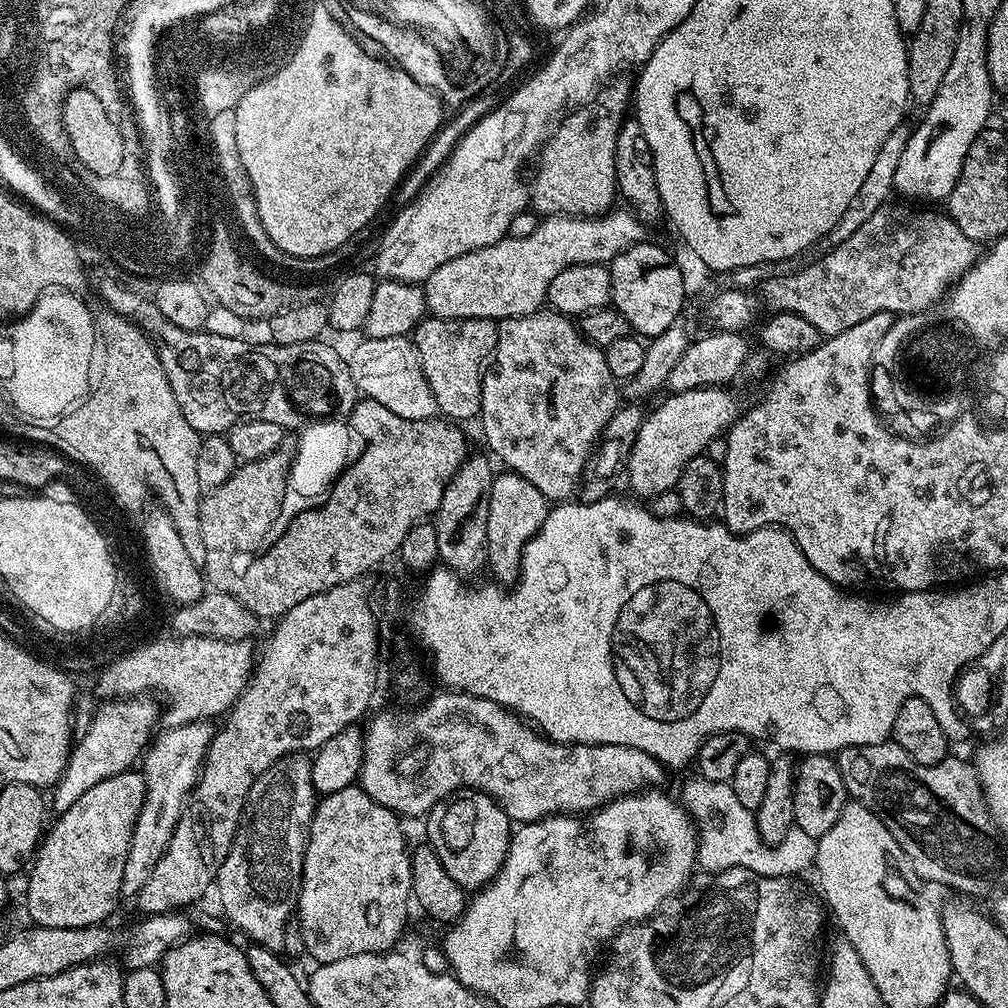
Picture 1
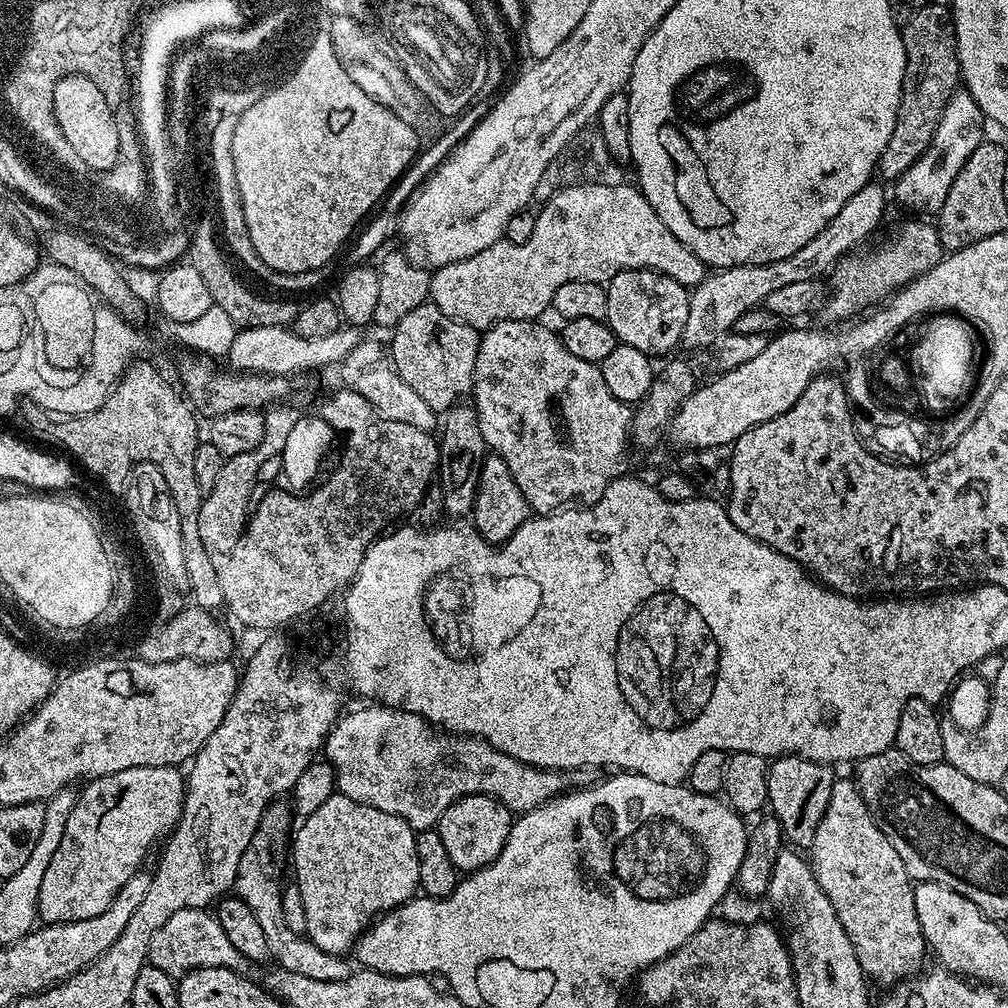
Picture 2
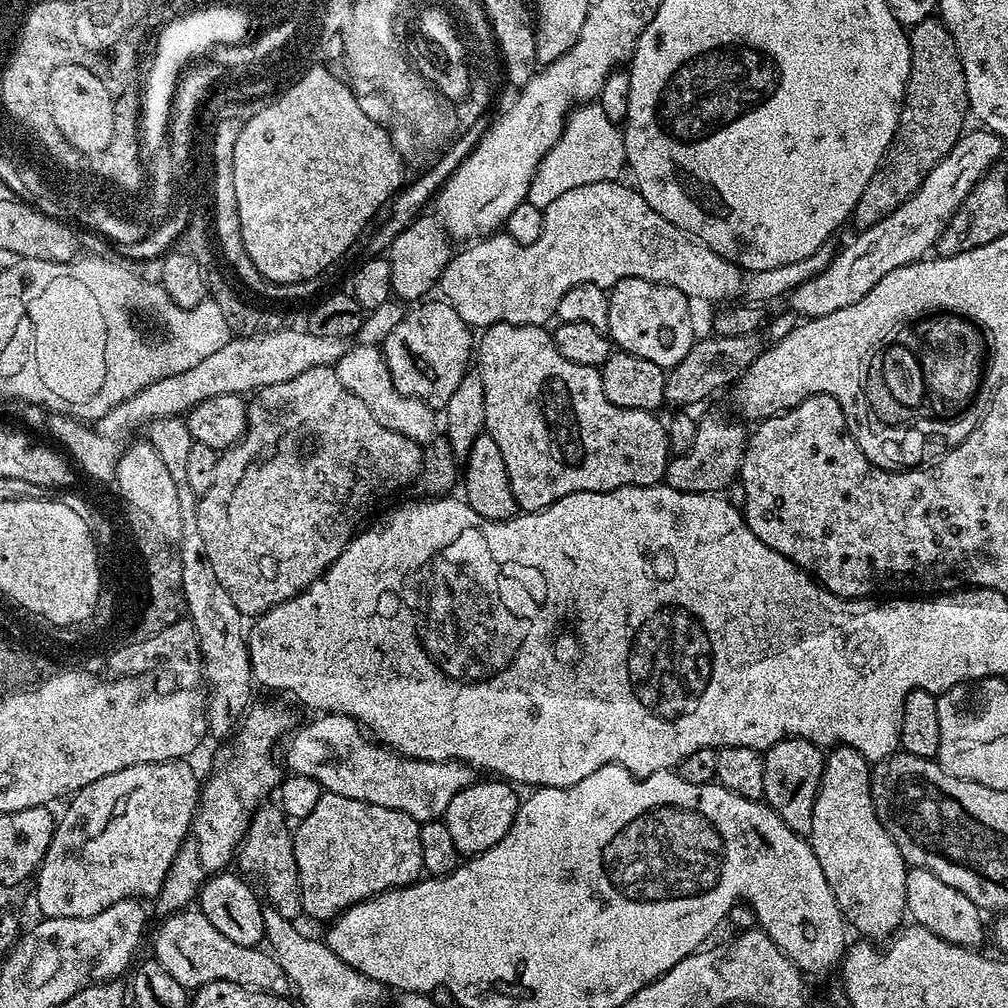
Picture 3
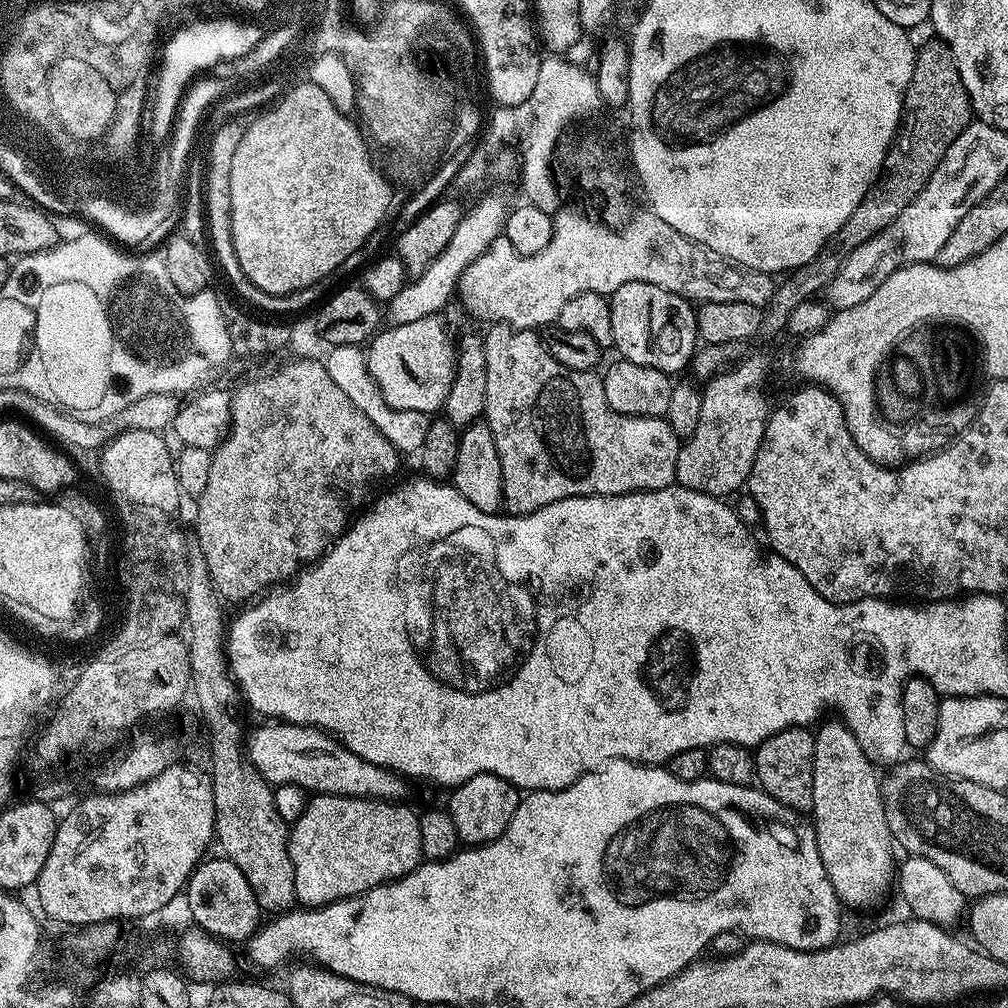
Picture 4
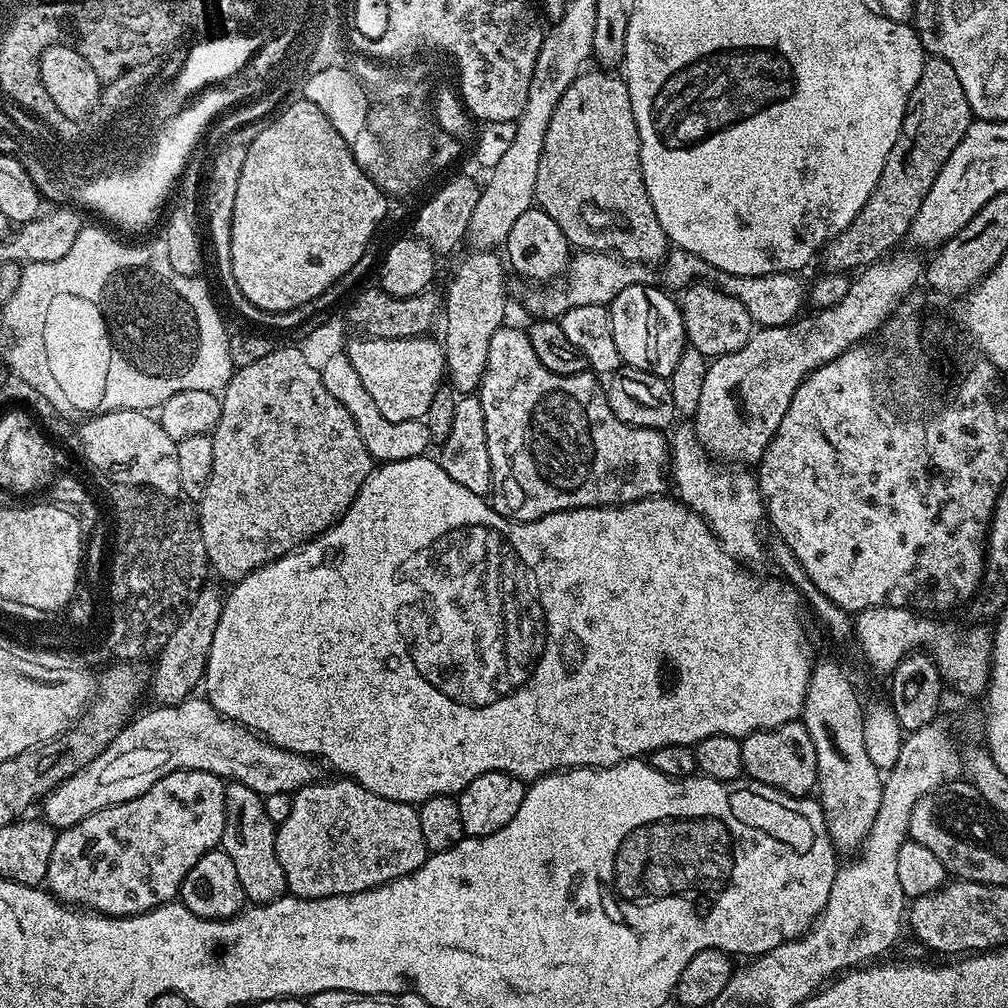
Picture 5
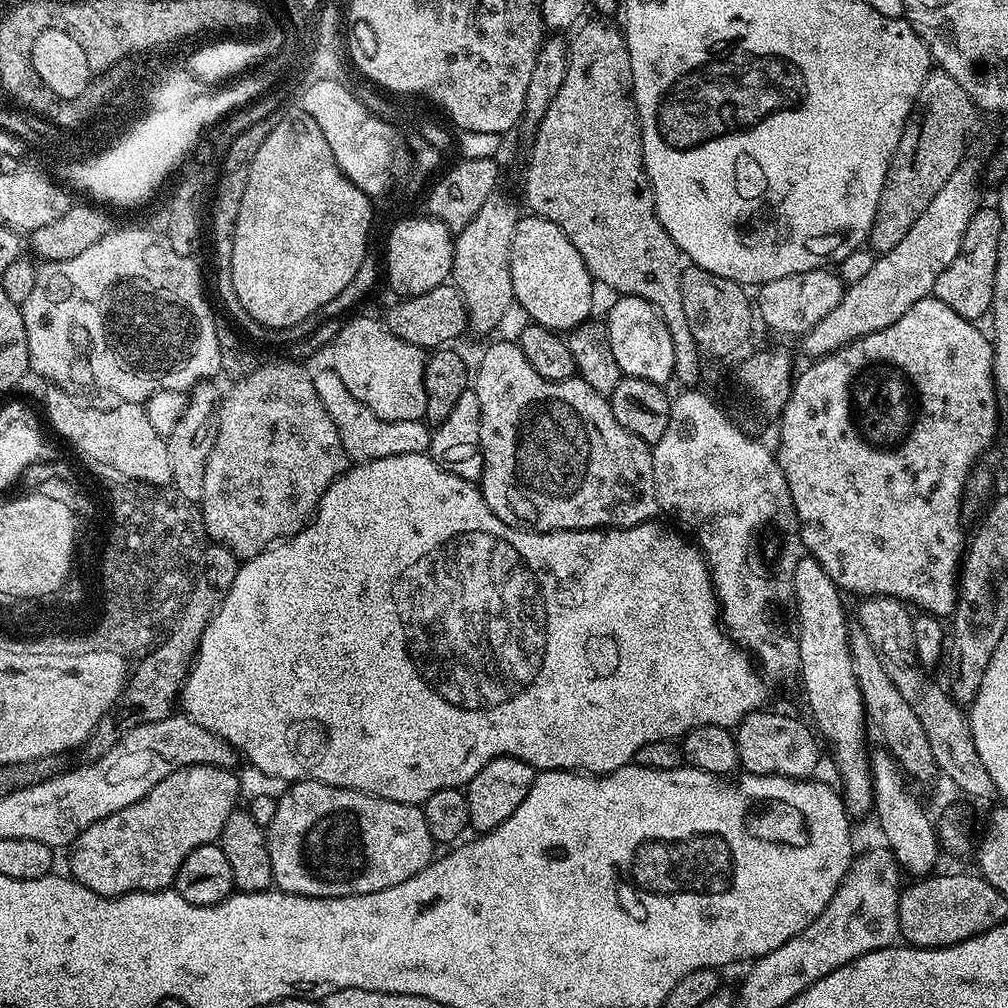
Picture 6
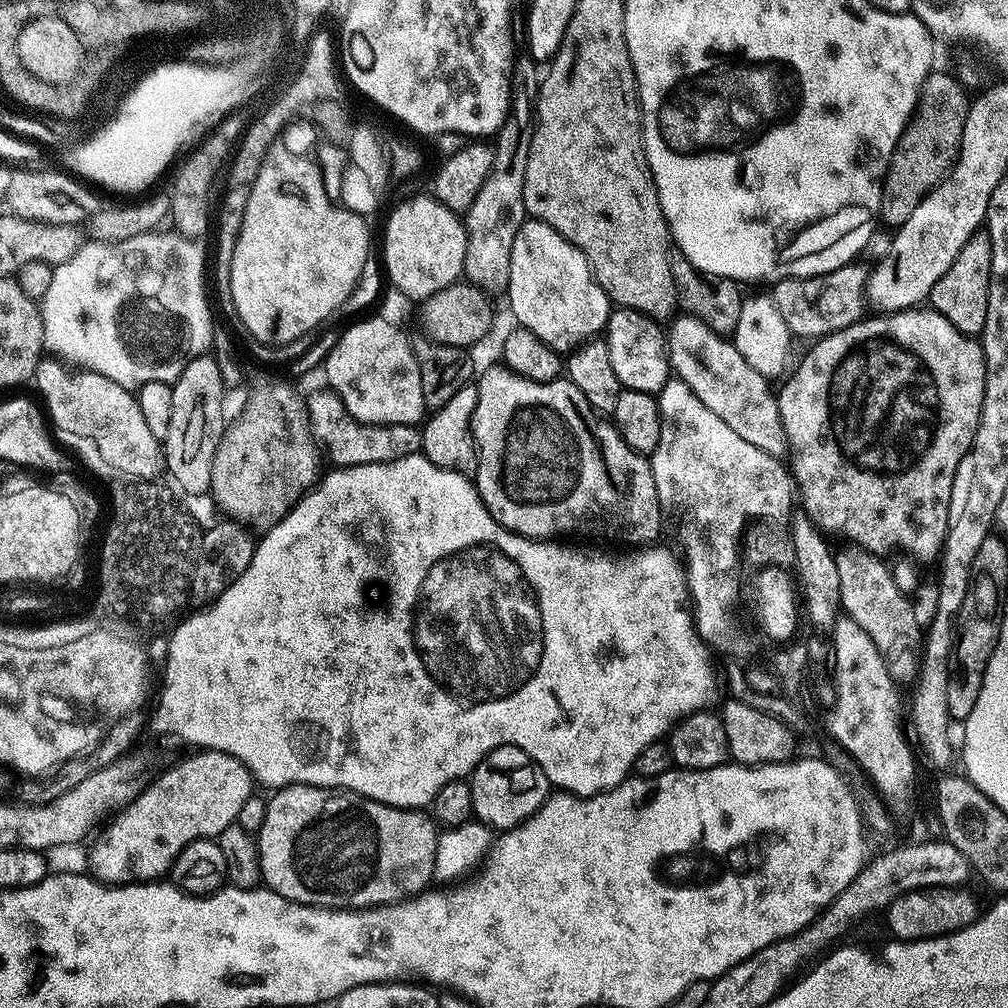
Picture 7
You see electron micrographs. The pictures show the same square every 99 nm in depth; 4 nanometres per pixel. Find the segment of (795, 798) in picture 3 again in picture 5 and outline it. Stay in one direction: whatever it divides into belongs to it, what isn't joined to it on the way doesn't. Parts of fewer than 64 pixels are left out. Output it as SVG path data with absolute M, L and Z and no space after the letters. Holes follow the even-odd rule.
M799 719L786 722L782 726L752 732L740 740L740 745L742 746L742 762L747 779L757 780L766 786L774 786L777 792L785 792L792 797L807 796L817 787L818 754L814 754L814 738L810 738L806 726Z

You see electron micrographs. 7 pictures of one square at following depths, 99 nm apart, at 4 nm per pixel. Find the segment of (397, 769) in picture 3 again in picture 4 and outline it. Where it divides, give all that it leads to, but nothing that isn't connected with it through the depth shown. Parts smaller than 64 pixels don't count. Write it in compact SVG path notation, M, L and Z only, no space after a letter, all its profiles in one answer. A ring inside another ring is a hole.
M264 722L261 728L256 728L246 736L246 760L253 764L262 774L267 784L293 784L304 789L309 794L323 794L326 796L366 796L378 800L395 801L404 792L405 781L388 773L384 768L374 766L358 754L354 754L345 744L341 744L335 736L321 732L318 728L306 728L301 724L285 724L283 722Z

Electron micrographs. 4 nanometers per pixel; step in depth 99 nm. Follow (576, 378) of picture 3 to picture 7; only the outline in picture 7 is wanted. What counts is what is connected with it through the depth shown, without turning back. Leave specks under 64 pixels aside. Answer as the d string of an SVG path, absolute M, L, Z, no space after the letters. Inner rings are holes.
M503 366L486 369L480 380L478 376L478 406L472 415L472 436L476 439L476 453L480 459L474 477L476 493L487 506L489 514L506 530L525 536L528 540L572 538L577 532L580 536L601 536L604 540L617 540L620 543L617 545L620 546L648 546L659 541L656 539L660 536L662 513L649 457L626 446L615 423L592 408L590 402L586 402L586 394L582 394L582 390L578 390L578 386L571 384L567 378L554 382L530 382L530 378L522 378Z

